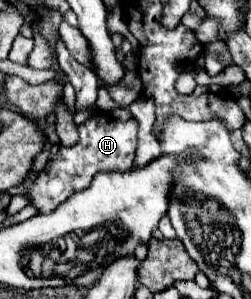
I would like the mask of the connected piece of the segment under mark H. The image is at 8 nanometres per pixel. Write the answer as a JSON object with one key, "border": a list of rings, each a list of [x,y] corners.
{"border":[[[93,114],[87,122],[79,126],[81,140],[65,148],[61,146],[57,156],[47,162],[45,170],[37,176],[35,184],[29,188],[27,194],[33,196],[33,206],[39,208],[41,214],[53,212],[59,204],[63,204],[71,194],[87,188],[93,182],[93,176],[101,170],[105,172],[125,172],[131,168],[135,158],[135,146],[137,146],[137,120],[115,120],[105,114]]]}

